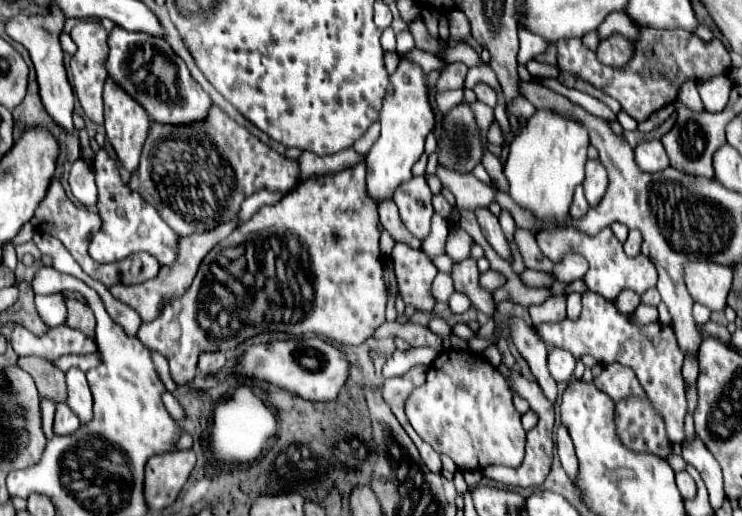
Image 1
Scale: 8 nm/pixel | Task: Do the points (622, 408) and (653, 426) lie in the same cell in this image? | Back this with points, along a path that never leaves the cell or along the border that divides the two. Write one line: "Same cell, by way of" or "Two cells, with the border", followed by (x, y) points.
Same cell, by way of (636, 417)

